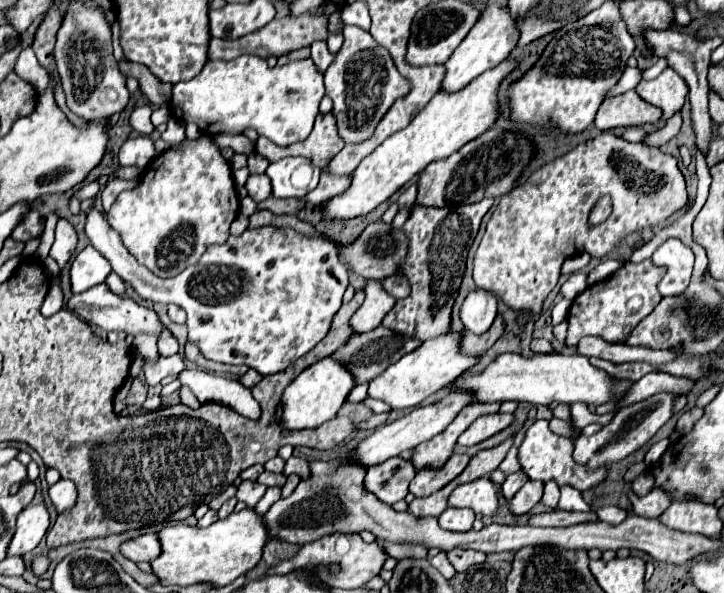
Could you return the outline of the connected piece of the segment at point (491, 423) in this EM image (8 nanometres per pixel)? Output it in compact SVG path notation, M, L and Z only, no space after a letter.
M488 414L488 416L480 416L476 422L470 424L468 430L464 430L458 436L458 444L460 446L474 446L482 440L486 440L488 436L500 432L502 428L506 428L512 422L512 414Z

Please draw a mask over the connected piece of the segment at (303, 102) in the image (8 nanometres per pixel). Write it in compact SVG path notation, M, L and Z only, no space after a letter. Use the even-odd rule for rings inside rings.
M244 54L228 62L208 62L194 80L178 82L172 90L170 110L174 118L198 124L204 134L238 136L254 128L274 144L290 146L312 132L324 94L324 74L312 64L312 58L270 68L264 58Z

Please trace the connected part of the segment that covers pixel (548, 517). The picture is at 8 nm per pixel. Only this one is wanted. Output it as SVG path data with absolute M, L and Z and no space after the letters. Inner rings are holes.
M548 510L542 514L530 514L528 524L530 526L572 526L572 524L582 524L582 522L592 522L598 520L596 514L592 512L566 512L566 510Z

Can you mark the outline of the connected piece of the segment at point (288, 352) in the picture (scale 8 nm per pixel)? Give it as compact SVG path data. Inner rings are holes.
M90 204L86 216L86 236L90 238L90 244L110 260L112 270L142 298L160 304L178 304L186 310L188 342L196 344L208 360L222 364L246 364L264 376L288 368L326 336L332 316L338 312L348 288L348 268L340 262L332 240L326 240L324 236L302 236L290 228L282 230L264 226L246 230L242 236L230 236L224 244L210 246L198 264L188 266L174 278L160 278L138 264L124 244L120 244L120 234L108 228L106 216L94 204Z

